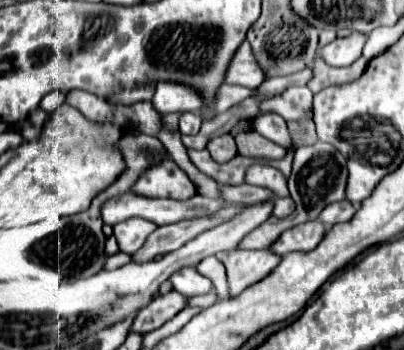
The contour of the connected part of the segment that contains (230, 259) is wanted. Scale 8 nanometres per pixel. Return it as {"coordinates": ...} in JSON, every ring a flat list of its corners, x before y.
{"coordinates":[[241,248,219,252,217,258,223,262,227,270,231,296,237,296,247,286,263,280,281,262,281,258,275,256,271,250,241,250]]}

